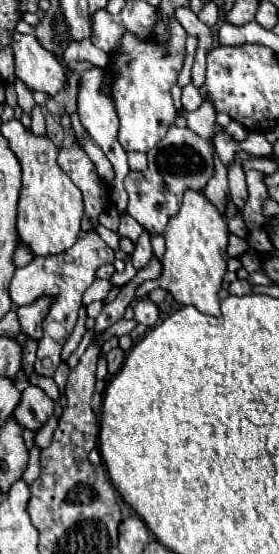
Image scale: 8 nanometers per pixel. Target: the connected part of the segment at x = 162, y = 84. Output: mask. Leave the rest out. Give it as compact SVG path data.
M171 20L171 40L161 46L153 40L137 40L131 34L123 36L125 52L117 54L109 62L111 74L115 74L113 86L111 86L111 98L117 108L117 116L121 122L119 128L119 142L125 150L139 150L147 152L151 150L169 130L169 126L175 124L177 110L171 98L171 86L177 82L179 70L183 66L185 56L185 40L187 34L181 28L177 20Z

